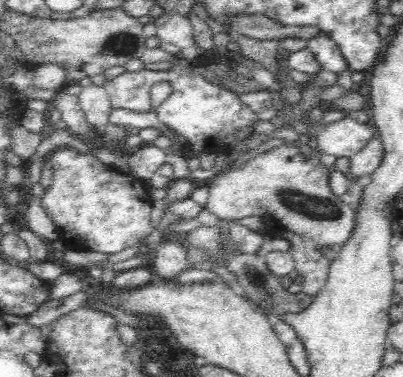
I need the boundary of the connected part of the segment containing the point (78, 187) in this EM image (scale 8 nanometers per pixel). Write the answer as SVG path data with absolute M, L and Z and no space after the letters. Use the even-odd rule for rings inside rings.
M69 146L48 154L53 170L52 185L42 194L42 208L56 224L59 240L66 249L118 253L138 245L154 230L150 225L152 198L145 181L121 173Z

